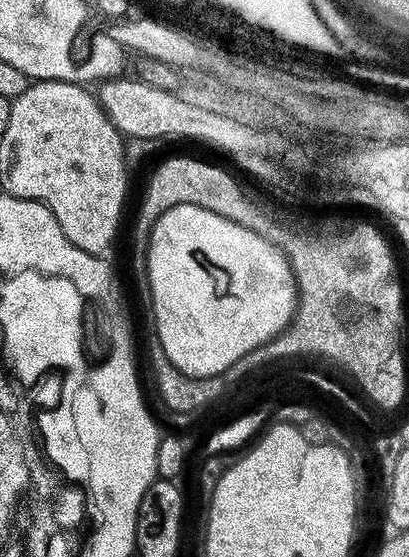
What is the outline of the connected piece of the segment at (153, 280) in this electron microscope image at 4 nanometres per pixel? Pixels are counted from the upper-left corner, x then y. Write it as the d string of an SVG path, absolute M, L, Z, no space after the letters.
M177 205L167 212L161 214L158 221L152 226L151 239L148 250L148 287L150 288L149 302L151 302L151 312L155 315L154 335L160 340L160 347L165 350L169 362L184 375L192 378L204 378L211 376L222 377L227 367L232 366L239 358L249 354L250 351L257 350L263 344L271 342L276 336L286 331L291 320L295 316L298 306L299 292L295 283L294 270L291 268L287 256L282 249L271 242L261 238L260 234L255 234L245 226L238 225L221 214L214 213L213 210L203 209L197 205Z

